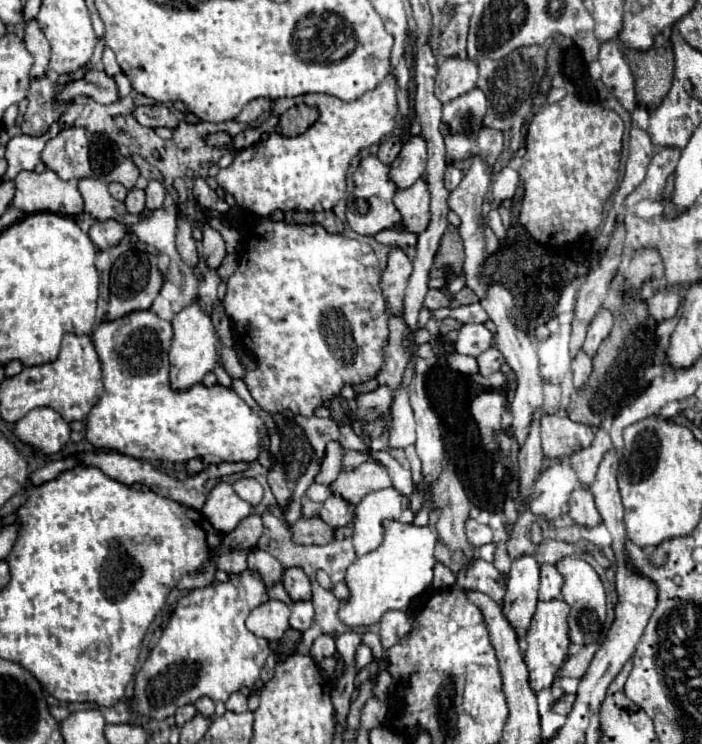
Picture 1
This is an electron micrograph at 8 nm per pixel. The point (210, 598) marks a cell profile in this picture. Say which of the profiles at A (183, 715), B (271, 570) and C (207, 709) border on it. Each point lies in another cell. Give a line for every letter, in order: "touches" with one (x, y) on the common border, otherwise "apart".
A: touches (180, 706)
B: touches (258, 575)
C: touches (205, 696)

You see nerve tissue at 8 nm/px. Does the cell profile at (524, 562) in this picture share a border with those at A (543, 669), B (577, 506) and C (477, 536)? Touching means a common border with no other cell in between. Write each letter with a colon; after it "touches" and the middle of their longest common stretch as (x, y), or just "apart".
A: touches (530, 621)
B: apart
C: apart

